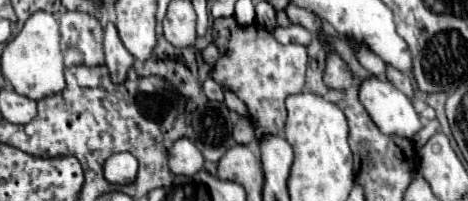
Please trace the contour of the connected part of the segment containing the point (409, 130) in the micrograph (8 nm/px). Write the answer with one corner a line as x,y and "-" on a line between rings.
377,77
365,79
359,99
369,111
371,119
375,119
377,127
387,135
411,139
423,127
411,99
389,81
381,81

